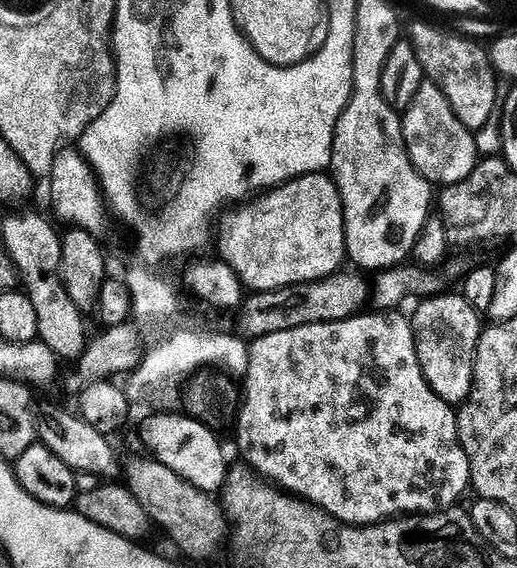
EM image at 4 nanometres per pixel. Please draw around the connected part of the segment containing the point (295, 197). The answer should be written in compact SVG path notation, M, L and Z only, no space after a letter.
M328 174L304 175L264 192L220 216L215 227L216 254L231 265L250 292L278 291L291 285L310 283L336 275L347 263L345 249L345 210L337 184Z

